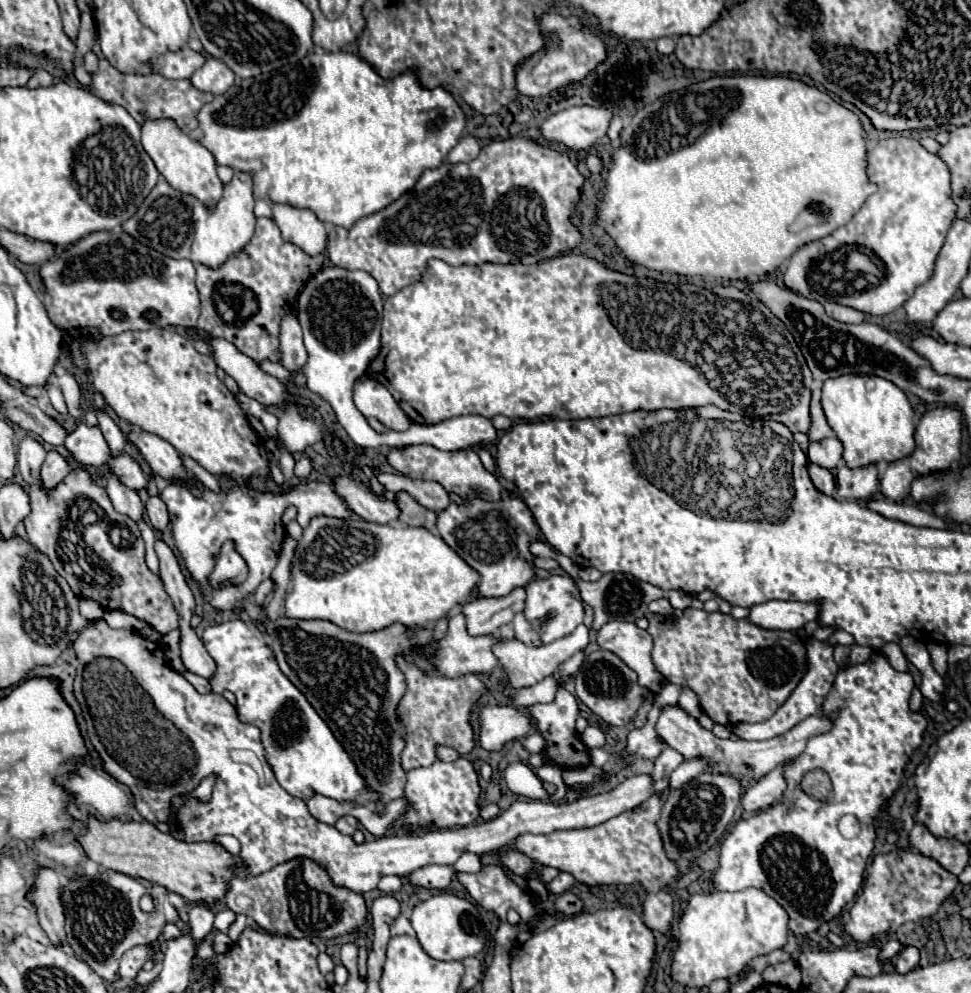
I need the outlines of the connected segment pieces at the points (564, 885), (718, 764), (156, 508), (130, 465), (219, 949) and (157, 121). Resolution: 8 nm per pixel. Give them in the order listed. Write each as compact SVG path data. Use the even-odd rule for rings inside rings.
M561 872L551 884L547 884L547 888L549 888L549 892L553 892L553 894L561 894L561 892L565 892L567 888L571 888L577 884L576 879L567 872Z
M663 706L655 725L657 734L671 748L675 748L677 752L681 752L685 758L705 756L705 758L709 758L713 762L713 772L725 772L725 774L737 776L741 780L747 778L747 786L755 784L759 778L763 778L765 774L769 774L777 764L781 764L785 760L797 758L803 752L803 748L807 746L807 740L811 736L819 736L819 732L827 732L827 728L831 728L831 720L827 720L827 716L813 714L813 716L805 718L803 722L799 722L789 732L785 732L781 736L775 736L775 738L769 738L769 740L761 740L761 742L721 740L713 732L703 730L701 724L693 716L689 716L681 706Z
M149 496L149 500L145 502L145 510L149 516L149 522L155 530L163 532L169 526L169 512L165 502L159 496Z
M119 454L117 458L113 458L113 460L105 466L105 474L107 474L107 468L109 468L115 476L119 476L119 480L121 480L125 486L129 486L129 488L133 488L133 490L143 490L143 488L147 488L147 478L145 478L145 474L143 474L141 464L139 464L135 458L131 458L129 454Z
M215 932L215 938L213 938L213 948L215 948L215 952L217 954L223 954L223 952L227 952L227 948L231 948L231 940L229 940L229 936L227 934L221 934L221 932Z
M145 118L141 122L141 144L155 162L159 174L179 192L193 194L201 202L213 206L223 192L223 184L215 172L213 154L199 142L189 138L171 118Z

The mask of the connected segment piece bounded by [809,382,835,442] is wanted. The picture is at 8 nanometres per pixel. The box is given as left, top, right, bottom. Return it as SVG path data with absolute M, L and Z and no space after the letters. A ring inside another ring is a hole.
M815 382L811 386L811 392L813 392L813 398L811 398L811 420L813 420L813 426L809 430L809 440L817 442L817 440L823 440L823 438L835 436L835 432L827 424L827 418L825 418L823 408L821 408L821 386L819 386L819 382Z

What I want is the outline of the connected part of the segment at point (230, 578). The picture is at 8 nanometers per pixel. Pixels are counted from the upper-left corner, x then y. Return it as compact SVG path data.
M227 540L221 546L221 552L215 556L215 566L207 576L213 588L223 588L227 584L241 584L247 578L247 564L235 550L235 542Z

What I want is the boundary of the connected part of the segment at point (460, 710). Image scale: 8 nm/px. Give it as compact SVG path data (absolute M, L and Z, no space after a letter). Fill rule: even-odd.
M397 656L397 666L407 678L407 692L399 702L399 718L407 728L407 746L401 754L403 770L413 770L421 766L431 766L435 756L435 746L451 746L461 756L469 754L475 746L473 730L469 726L469 712L475 702L481 698L485 686L475 674L465 674L459 678L443 676L425 676L415 664L407 662L403 656Z

